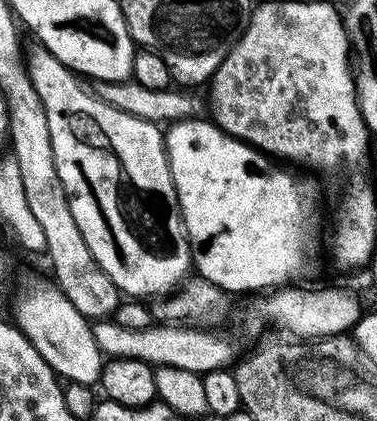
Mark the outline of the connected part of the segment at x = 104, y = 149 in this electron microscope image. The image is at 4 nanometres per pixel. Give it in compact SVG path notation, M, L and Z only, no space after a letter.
M37 50L37 53L30 60L28 57L27 67L31 82L43 102L44 110L47 114L47 126L51 130L51 148L55 154L55 166L57 167L57 173L59 174L59 180L63 186L63 190L67 194L67 202L71 206L71 216L75 218L75 224L79 228L79 232L81 232L81 236L83 236L87 246L89 246L94 260L112 278L120 293L128 297L149 298L145 296L153 296L152 298L164 298L168 296L186 276L190 275L191 249L189 246L189 235L181 217L181 207L177 201L175 182L169 169L169 155L165 152L165 137L162 129L158 125L147 122L143 118L132 116L115 106L111 106L106 100L102 100L100 96L90 91L90 89L89 93L80 84L82 81L79 79L78 73L71 71L67 66L63 66L47 51Z

